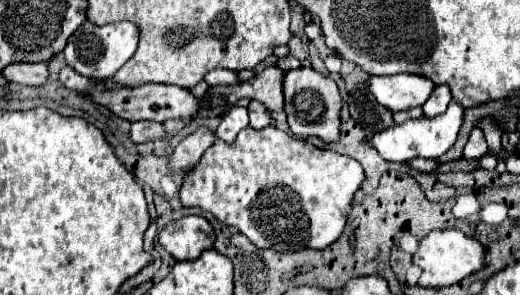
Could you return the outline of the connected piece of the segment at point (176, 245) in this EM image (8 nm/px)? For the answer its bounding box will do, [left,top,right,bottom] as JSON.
[158,216,214,260]

